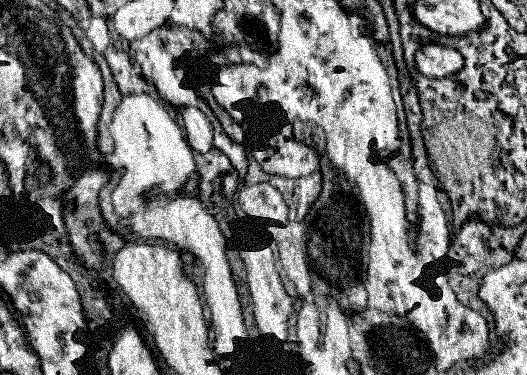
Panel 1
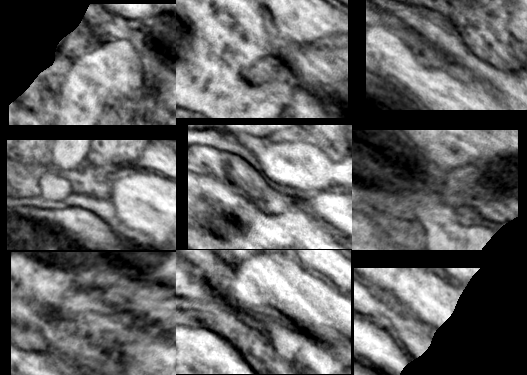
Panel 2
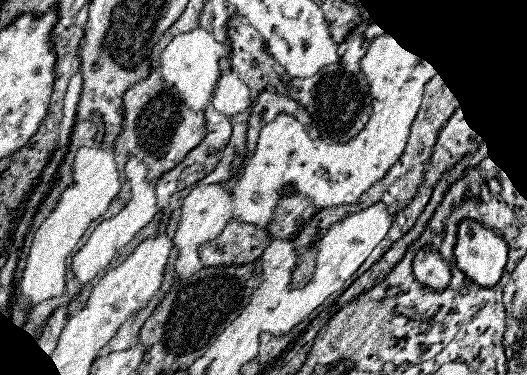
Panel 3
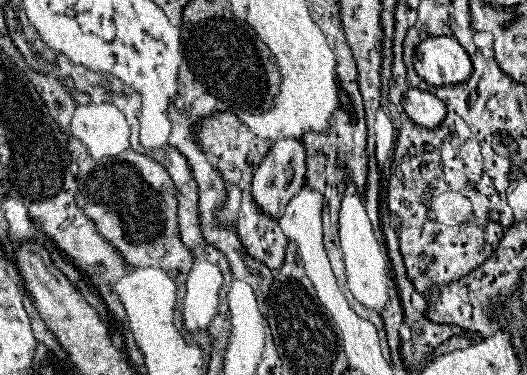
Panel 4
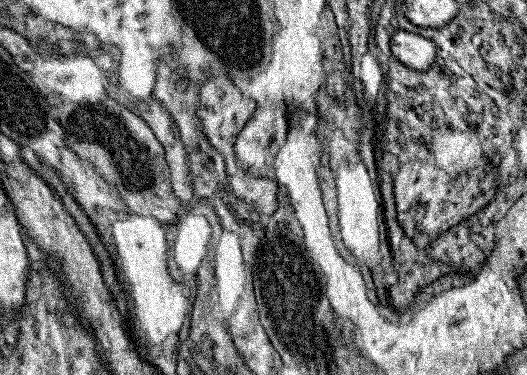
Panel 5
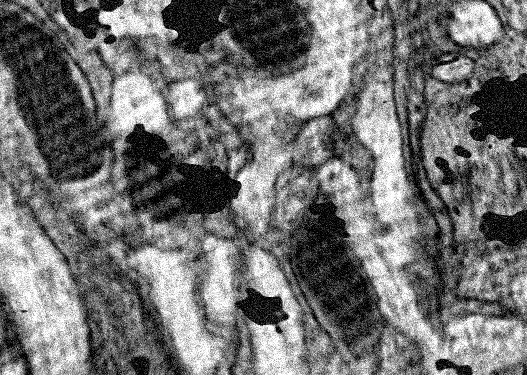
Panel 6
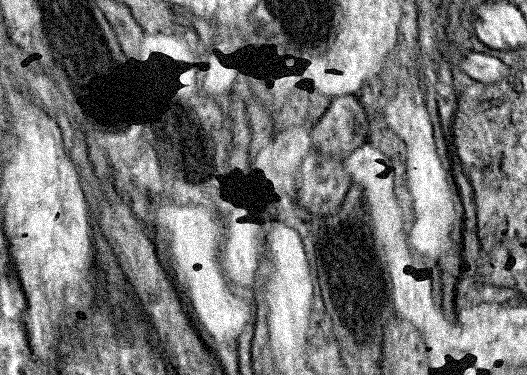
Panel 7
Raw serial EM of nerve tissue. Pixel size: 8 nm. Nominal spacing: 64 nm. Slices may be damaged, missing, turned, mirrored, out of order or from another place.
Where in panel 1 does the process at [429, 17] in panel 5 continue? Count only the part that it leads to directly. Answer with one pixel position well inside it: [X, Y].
[449, 9]

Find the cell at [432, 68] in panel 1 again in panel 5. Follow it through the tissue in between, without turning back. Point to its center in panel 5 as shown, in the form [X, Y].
[416, 52]

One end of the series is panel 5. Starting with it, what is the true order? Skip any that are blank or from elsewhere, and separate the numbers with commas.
5, 4, 7, 6, 3, 2, 1

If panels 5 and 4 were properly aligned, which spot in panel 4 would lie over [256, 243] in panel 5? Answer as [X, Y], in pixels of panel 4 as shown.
[269, 295]

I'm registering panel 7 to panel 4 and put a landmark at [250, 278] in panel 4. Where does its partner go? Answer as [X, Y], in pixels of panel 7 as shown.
[300, 225]

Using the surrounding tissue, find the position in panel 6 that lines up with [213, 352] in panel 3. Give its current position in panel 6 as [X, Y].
[378, 284]

